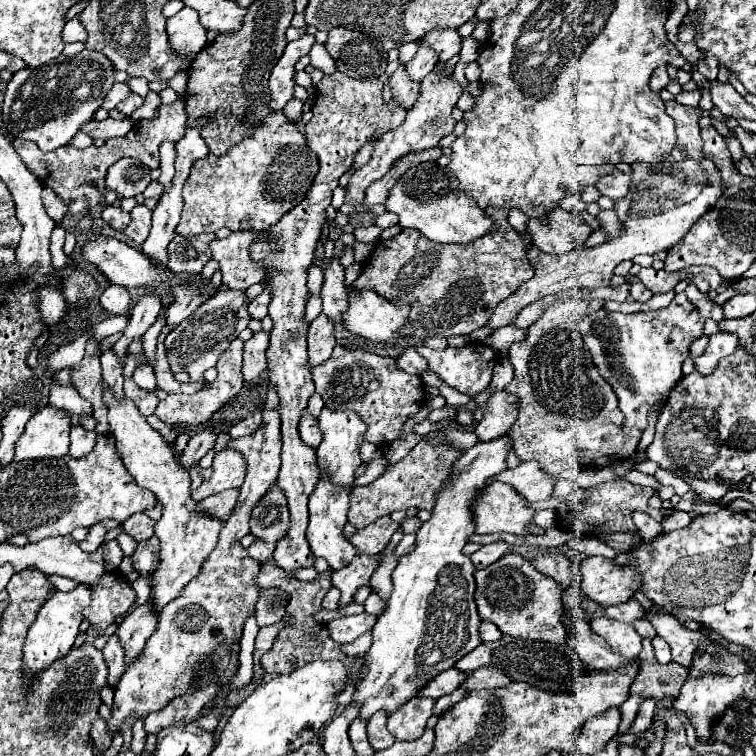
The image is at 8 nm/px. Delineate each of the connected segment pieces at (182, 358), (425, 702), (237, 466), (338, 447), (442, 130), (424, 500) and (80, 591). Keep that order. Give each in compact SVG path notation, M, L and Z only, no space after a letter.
M232 291L232 293L216 293L206 303L202 303L188 319L180 323L174 331L170 331L164 339L166 359L170 363L172 373L188 373L190 381L202 381L204 371L214 367L220 355L228 349L230 341L238 337L242 329L248 327L248 305L246 305L246 293L244 291Z
M414 697L388 715L388 729L398 741L414 741L424 733L426 721L432 715L434 699Z
M226 449L214 455L212 475L206 481L202 481L198 489L192 491L192 499L206 499L224 489L242 487L242 483L244 483L244 457L240 457L238 451Z
M324 407L320 417L318 417L318 427L324 435L324 439L322 439L322 443L318 445L318 451L316 451L316 457L318 457L320 465L324 465L330 471L330 477L332 477L334 483L352 487L354 485L354 471L362 463L360 455L358 455L358 449L364 443L366 423L354 411L348 411L348 409L340 411L340 409Z
M430 73L428 77L424 77L424 81L420 83L420 101L414 105L412 111L408 111L406 121L396 127L394 131L384 133L384 137L380 137L376 141L374 147L374 155L372 159L360 167L346 189L346 203L350 205L360 205L360 201L364 199L364 191L378 179L382 179L382 175L404 155L412 153L412 151L422 151L422 149L430 149L436 147L438 141L446 135L450 135L454 131L456 121L452 119L452 109L456 107L456 101L460 99L460 85L456 83L456 79L448 77L448 81L436 81L436 73Z
M420 439L418 445L402 461L398 461L390 471L380 475L374 483L352 489L348 523L352 523L356 529L364 529L366 525L374 523L376 519L392 511L406 511L408 507L430 511L434 505L434 493L444 483L444 477L448 477L452 461L456 457L458 457L458 451L448 447L446 443L440 447L434 447L426 439Z
M78 583L68 593L54 589L54 593L46 599L42 609L38 611L38 617L32 623L26 637L24 671L28 673L28 677L48 667L52 661L56 661L56 657L64 657L64 653L68 653L68 649L74 645L74 639L78 635L78 627L82 623L82 611L84 607L90 605L90 601L92 601L92 589L86 583Z

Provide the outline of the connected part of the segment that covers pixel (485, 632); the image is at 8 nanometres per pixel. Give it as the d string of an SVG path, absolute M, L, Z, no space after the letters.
M484 621L482 627L480 627L480 637L482 637L482 641L496 641L496 639L502 637L502 633L492 623Z

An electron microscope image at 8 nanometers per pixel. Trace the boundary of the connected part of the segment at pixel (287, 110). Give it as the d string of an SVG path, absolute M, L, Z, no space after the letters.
M290 99L288 103L286 103L286 107L282 109L282 113L288 117L288 121L292 121L292 123L298 123L300 121L300 117L302 117L302 101L298 101L298 99Z

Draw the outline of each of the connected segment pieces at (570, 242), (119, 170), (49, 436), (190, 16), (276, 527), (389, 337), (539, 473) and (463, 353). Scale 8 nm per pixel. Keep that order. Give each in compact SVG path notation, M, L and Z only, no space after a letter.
M554 207L548 211L546 219L530 219L526 229L532 237L532 243L542 249L544 253L566 253L570 249L582 247L592 227L582 223L574 213Z
M120 159L106 173L106 189L116 191L120 197L136 197L152 181L146 177L148 173L150 169L140 159Z
M44 405L30 417L24 433L16 441L14 461L68 455L70 445L68 433L70 433L68 421L64 421L64 417L56 413L56 409Z
M182 7L166 21L166 33L172 49L182 55L198 53L206 45L206 29L200 25L198 13L190 7Z
M272 489L268 499L260 501L250 515L250 533L262 541L280 541L290 527L288 505L280 489Z
M364 291L348 301L344 327L370 341L398 341L400 329L410 321L408 315L410 305L398 305L376 291Z
M538 461L522 462L516 469L506 469L498 479L516 487L528 501L548 499L556 483L556 479L552 479L552 475L544 471Z
M468 343L460 349L454 349L454 347L446 347L442 351L436 351L436 349L430 349L430 347L422 347L418 345L416 351L428 361L428 367L438 373L438 377L454 387L456 391L472 397L474 393L478 391L484 391L488 385L490 385L490 379L492 379L492 371L494 371L494 365L496 365L496 353L484 345L484 343Z

